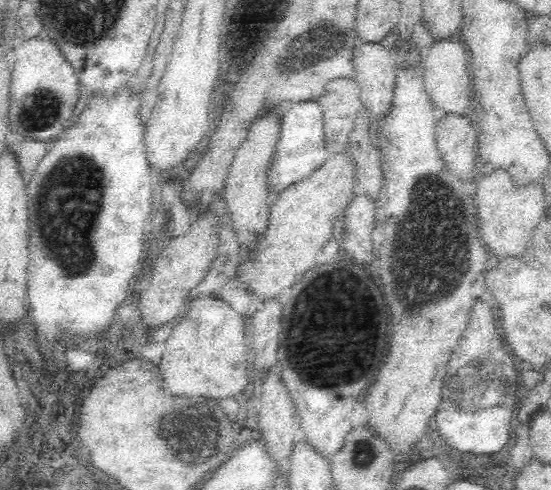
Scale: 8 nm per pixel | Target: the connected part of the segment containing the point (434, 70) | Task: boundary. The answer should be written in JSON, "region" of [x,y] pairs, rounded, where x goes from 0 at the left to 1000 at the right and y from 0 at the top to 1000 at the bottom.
{"region":[[[789,86],[779,114],[770,118],[768,165],[773,192],[789,220],[811,229],[811,235],[846,237],[851,224],[851,163],[844,98],[833,86]]]}

